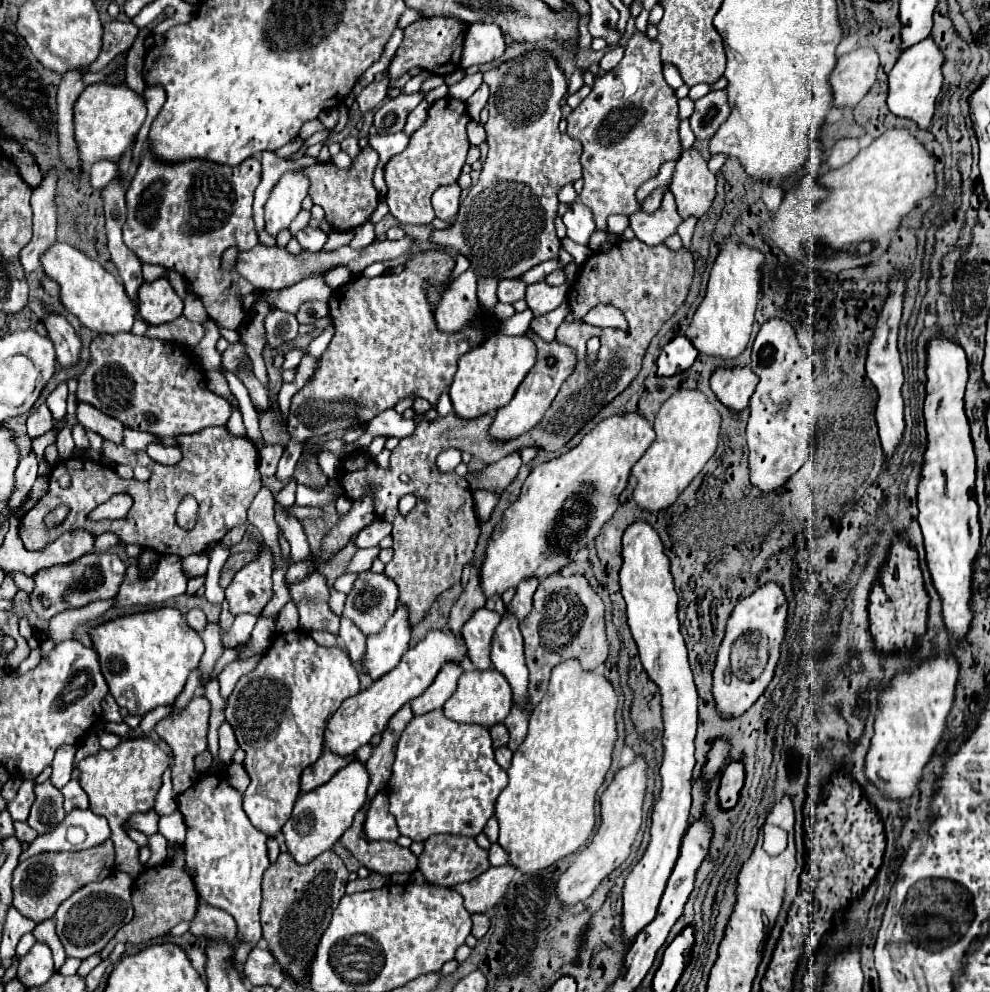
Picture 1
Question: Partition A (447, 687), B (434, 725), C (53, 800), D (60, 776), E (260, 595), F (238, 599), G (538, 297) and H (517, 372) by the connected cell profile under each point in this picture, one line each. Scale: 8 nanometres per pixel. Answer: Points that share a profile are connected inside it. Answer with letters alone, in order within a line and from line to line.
A
B
C
D
E F
G
H

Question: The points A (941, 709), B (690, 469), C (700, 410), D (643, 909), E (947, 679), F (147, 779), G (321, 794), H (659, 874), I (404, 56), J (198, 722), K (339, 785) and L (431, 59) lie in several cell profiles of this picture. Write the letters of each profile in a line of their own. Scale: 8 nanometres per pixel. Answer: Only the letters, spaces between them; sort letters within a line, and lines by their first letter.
A E
B C
D H
F
G K
I L
J

